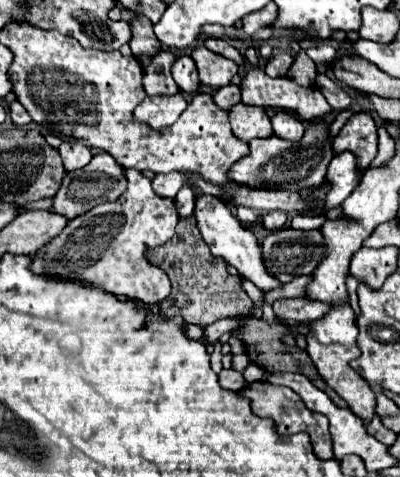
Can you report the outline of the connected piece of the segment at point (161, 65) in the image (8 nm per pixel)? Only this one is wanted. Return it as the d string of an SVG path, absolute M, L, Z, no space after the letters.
M161 50L161 52L157 52L157 54L153 56L153 62L151 62L151 64L145 68L145 72L143 72L143 88L145 88L145 92L147 92L149 96L173 96L173 94L179 92L173 76L171 76L171 66L173 66L173 62L175 62L175 54L169 52L169 50Z

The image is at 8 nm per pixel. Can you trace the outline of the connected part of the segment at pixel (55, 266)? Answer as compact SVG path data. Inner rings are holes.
M129 168L125 170L127 190L115 200L91 208L87 214L73 218L63 232L53 238L41 252L33 256L33 272L39 276L53 276L89 284L117 296L135 298L143 304L159 304L171 292L167 274L151 266L143 252L171 240L179 214L171 198L161 198L153 192L151 178Z

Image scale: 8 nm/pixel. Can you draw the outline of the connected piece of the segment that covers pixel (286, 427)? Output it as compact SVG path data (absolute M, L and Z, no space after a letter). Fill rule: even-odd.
M265 380L261 382L253 382L253 384L247 384L241 392L241 396L245 396L253 408L253 414L255 416L261 416L261 418L273 418L275 422L275 428L277 428L277 434L285 436L285 434L295 434L295 432L307 432L311 436L311 444L313 444L313 452L317 458L321 460L327 460L327 458L333 458L333 450L331 450L331 436L329 436L329 422L323 414L317 414L317 412L311 412L307 410L307 406L303 404L301 396L295 394L291 388L285 388L285 386L273 386Z

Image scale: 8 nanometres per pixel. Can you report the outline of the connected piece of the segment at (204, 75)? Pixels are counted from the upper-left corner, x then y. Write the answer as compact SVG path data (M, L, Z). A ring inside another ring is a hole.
M203 44L195 46L195 50L191 52L191 58L195 60L195 66L199 70L201 84L205 84L213 90L227 86L239 70L239 66L233 60L223 58L223 56L207 50Z

